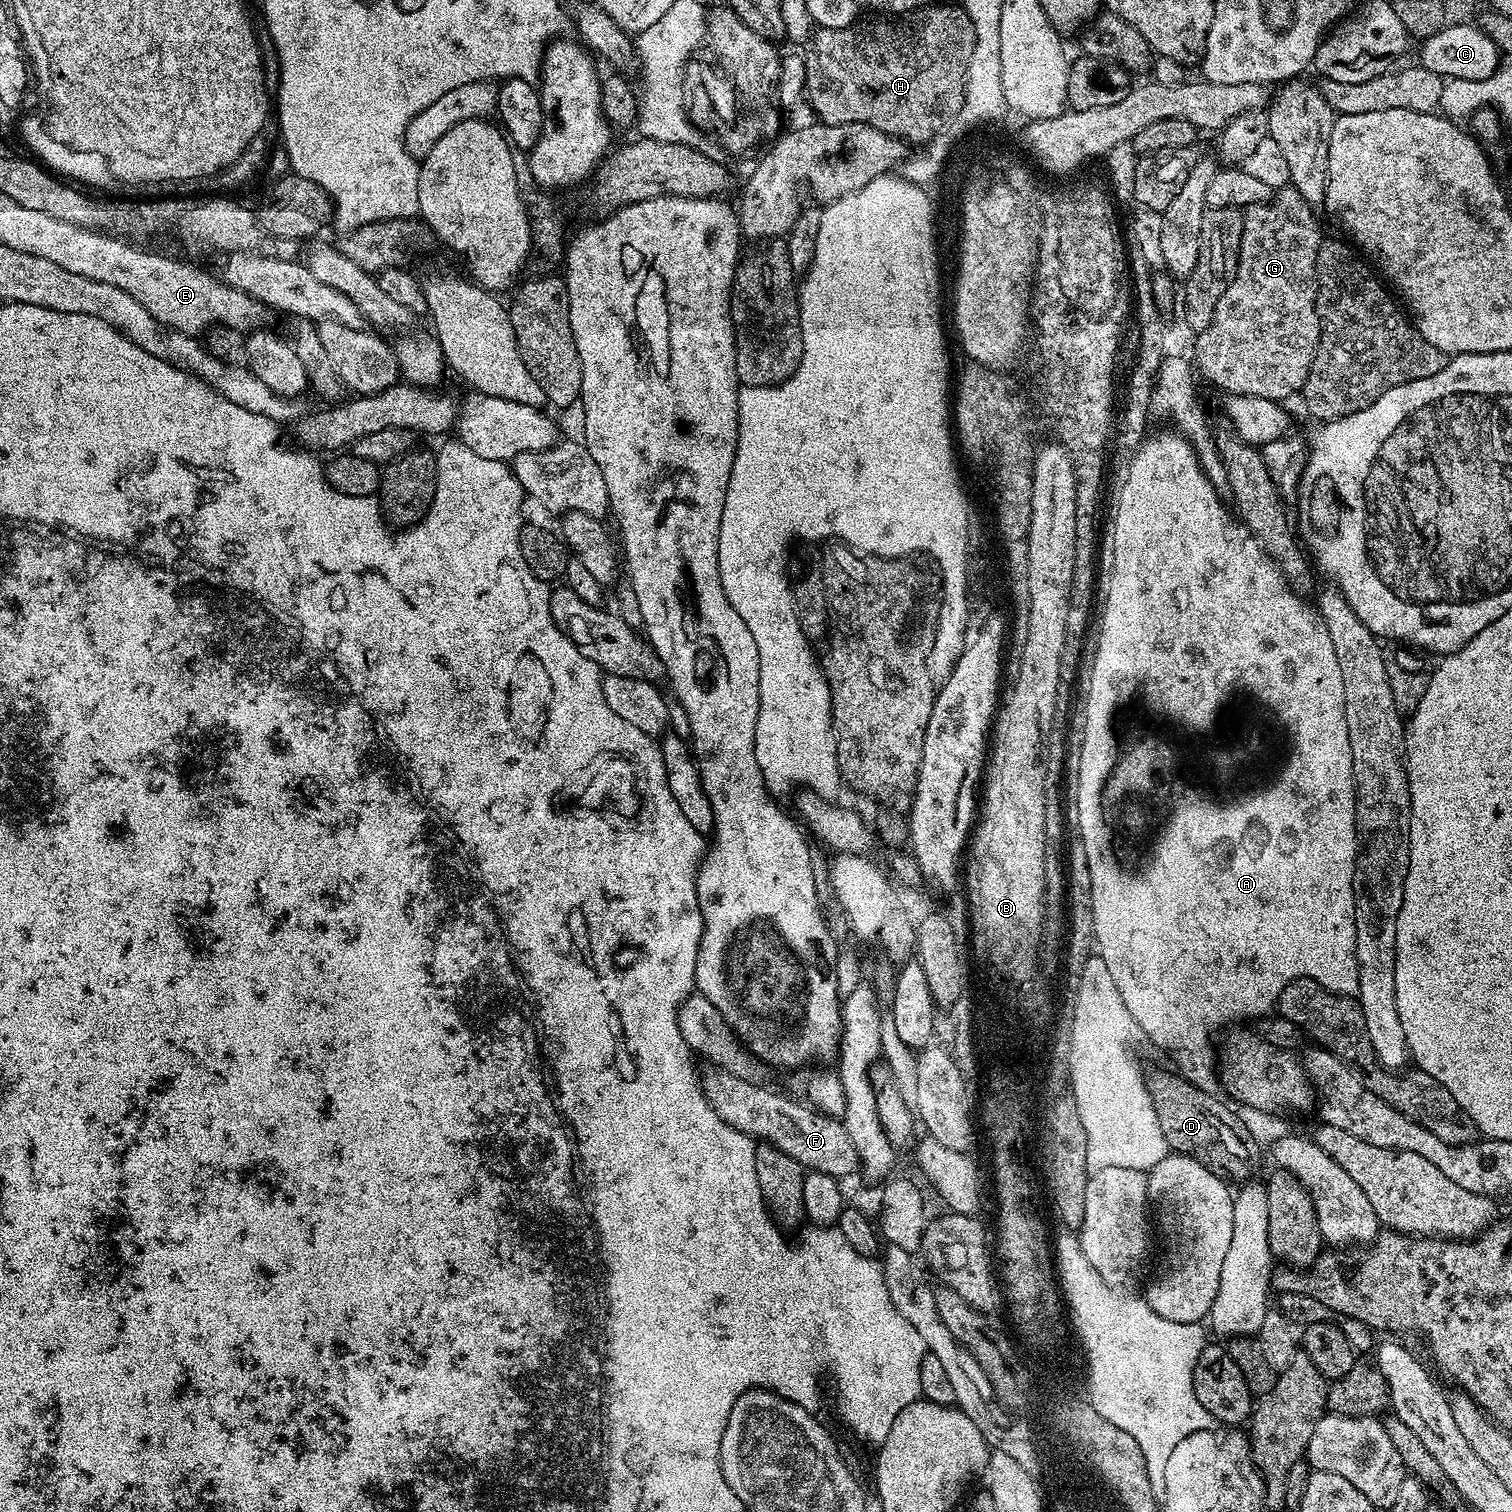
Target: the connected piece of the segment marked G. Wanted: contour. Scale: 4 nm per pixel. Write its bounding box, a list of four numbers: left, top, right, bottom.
[1195,186,1322,402]

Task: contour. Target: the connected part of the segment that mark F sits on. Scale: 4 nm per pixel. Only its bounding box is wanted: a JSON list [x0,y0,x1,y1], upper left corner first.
[702,1070,858,1178]

